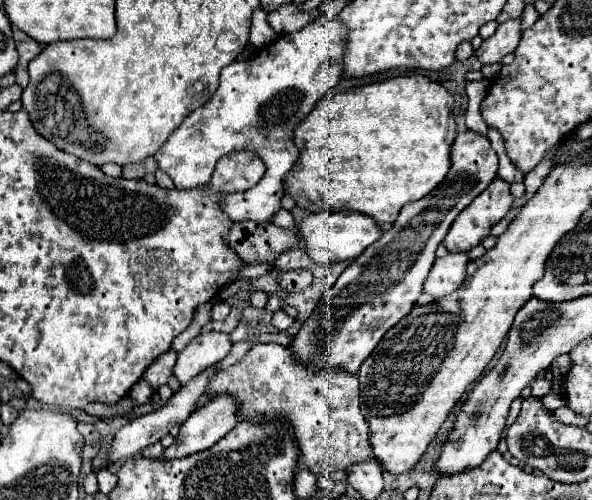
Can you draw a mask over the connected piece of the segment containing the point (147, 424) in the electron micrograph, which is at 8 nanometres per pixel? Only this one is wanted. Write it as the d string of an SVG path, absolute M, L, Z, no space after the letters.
M217 365L207 367L203 373L199 373L197 377L193 377L187 385L183 385L183 387L173 395L173 399L169 399L167 405L163 405L161 409L151 411L151 413L147 413L147 415L141 415L141 417L137 417L137 419L133 419L131 423L127 423L125 427L121 427L119 433L117 433L115 439L113 439L113 449L111 449L111 453L109 453L109 461L117 461L117 459L125 459L125 457L135 457L135 455L139 455L145 447L149 447L149 445L161 441L161 439L169 433L169 429L171 429L173 425L185 423L187 417L197 409L197 401L207 393L207 387L209 387L209 383L211 383L211 377L215 377L215 373L217 373Z

